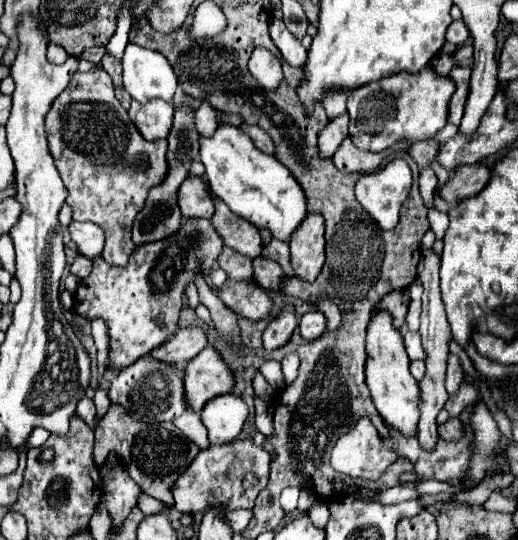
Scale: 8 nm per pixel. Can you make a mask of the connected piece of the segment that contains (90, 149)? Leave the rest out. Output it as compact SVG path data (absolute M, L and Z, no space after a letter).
M97 67L93 73L75 73L71 77L71 83L67 89L53 101L51 111L45 119L45 131L49 139L49 151L55 159L55 167L59 163L59 173L69 189L67 205L73 211L73 221L91 221L97 223L105 231L105 249L101 257L111 265L123 265L127 263L131 251L135 245L131 243L131 227L133 219L139 213L139 207L143 207L143 199L147 197L147 191L163 179L163 171L167 171L165 153L167 153L167 141L145 141L137 127L129 121L127 111L119 105L119 101L113 95L113 83L111 77Z

